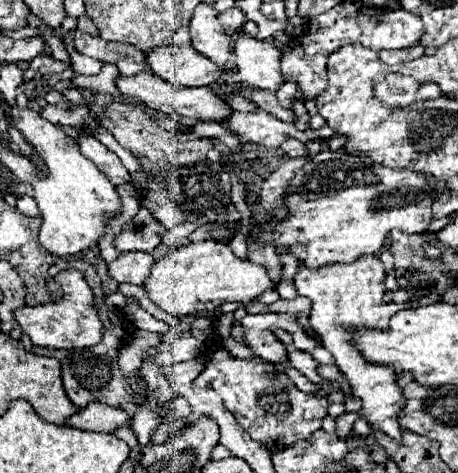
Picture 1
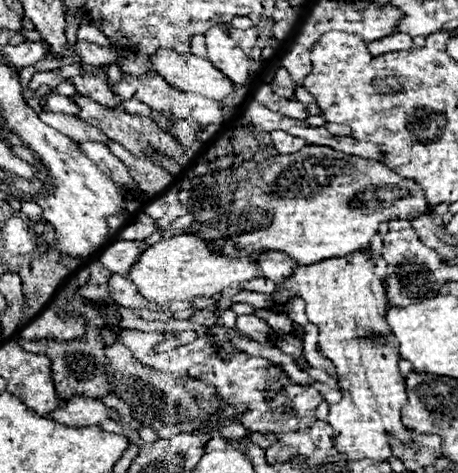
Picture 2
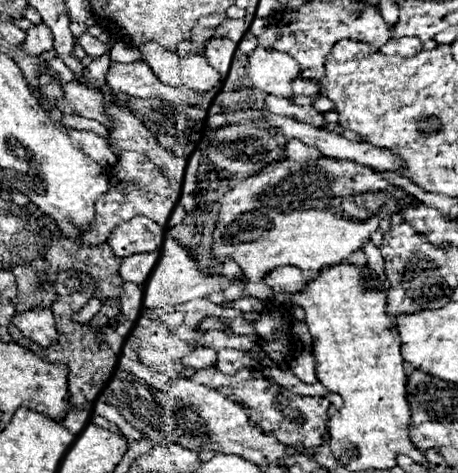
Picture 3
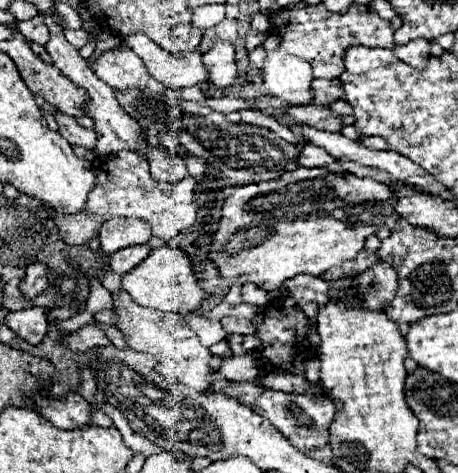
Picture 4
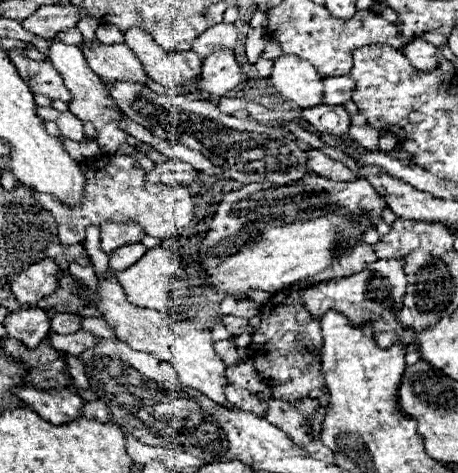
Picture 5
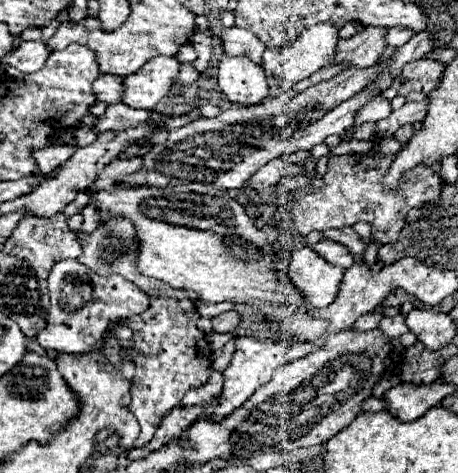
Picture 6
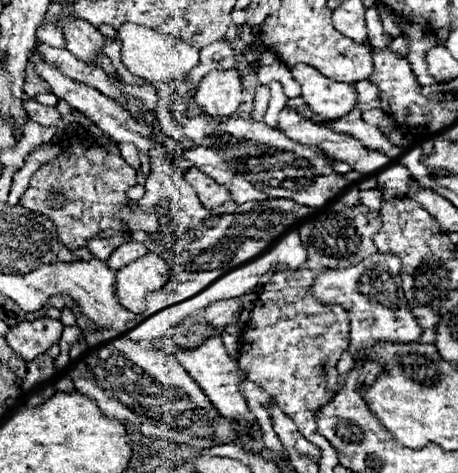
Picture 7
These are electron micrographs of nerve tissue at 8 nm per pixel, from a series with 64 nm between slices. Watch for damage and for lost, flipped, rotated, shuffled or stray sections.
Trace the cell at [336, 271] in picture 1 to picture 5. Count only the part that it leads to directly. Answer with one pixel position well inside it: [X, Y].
[375, 442]

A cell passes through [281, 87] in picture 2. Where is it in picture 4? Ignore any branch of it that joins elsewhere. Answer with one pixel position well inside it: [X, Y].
[327, 92]

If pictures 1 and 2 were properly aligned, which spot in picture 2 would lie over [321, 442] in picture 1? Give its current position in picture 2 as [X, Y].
[315, 433]

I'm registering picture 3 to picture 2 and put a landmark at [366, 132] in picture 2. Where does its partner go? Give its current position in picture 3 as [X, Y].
[368, 135]

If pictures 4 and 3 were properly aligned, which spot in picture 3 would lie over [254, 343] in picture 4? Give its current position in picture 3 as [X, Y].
[246, 339]

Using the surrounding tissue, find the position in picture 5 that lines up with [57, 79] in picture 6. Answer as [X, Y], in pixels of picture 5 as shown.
[400, 79]

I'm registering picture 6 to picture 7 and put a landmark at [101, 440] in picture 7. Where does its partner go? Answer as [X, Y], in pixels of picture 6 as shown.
[347, 452]

